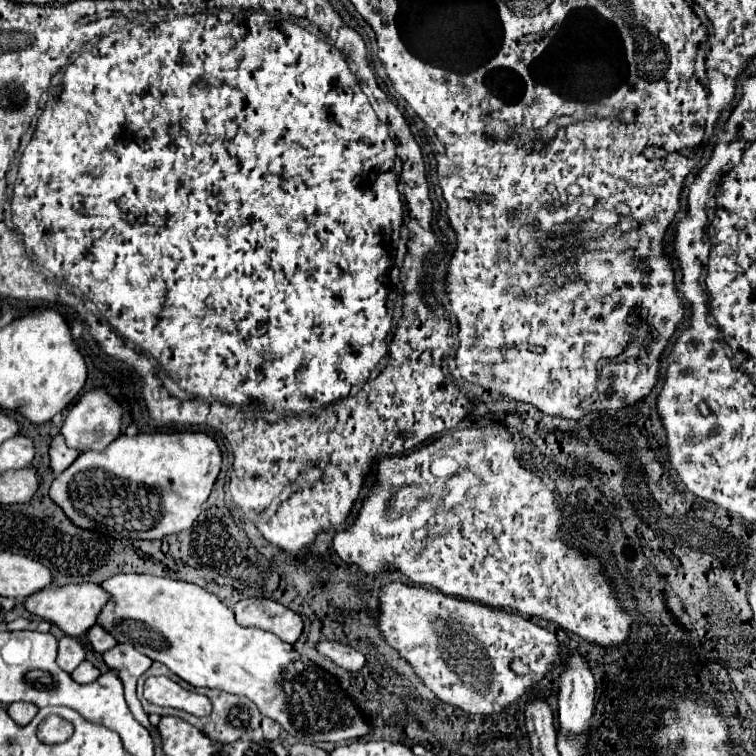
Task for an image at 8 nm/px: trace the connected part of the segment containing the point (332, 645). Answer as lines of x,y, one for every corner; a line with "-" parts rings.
322,639
316,643
316,649
318,649
318,653
330,657
336,665
340,665
346,671
360,671
366,663
366,657
360,651
356,651
354,647
344,645
344,643

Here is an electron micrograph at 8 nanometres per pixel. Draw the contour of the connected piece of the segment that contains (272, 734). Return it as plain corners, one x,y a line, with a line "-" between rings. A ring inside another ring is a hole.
262,717
262,731
264,731
264,739
278,739
280,725
274,719

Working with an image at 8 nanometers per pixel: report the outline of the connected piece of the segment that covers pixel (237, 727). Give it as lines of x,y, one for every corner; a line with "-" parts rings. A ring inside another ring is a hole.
152,663
152,667
138,679
138,699
140,699
140,703
142,703
142,707
144,707
144,711
150,715
150,713
156,713
156,715
176,715
176,717
182,717
182,719
186,719
188,723
192,723
192,725
196,725
200,731
204,731
210,739
214,739
214,741
218,741
218,743
232,743
232,741
238,741
246,731
252,731
252,729
256,729
258,725
260,725
260,711
258,711
258,707
250,701
250,699
246,699
246,697
238,697
238,695
230,695
230,693
226,693
226,691
218,691
218,689
194,689
192,685
188,685
186,681
182,681
180,677
176,677
168,667
164,667
162,663
-
150,675
164,675
164,677
170,677
170,679
174,679
176,683
180,683
182,687
186,687
186,689
190,689
190,691
200,691
202,695
206,695
206,697
210,697
210,701
214,703
214,711
210,713
210,717
194,717
194,715
190,715
190,713
184,713
184,711
180,711
180,709
166,709
166,707
158,707
158,705
154,705
154,703
148,703
146,699
144,699
144,695
142,695
142,685
144,685
144,681
150,677

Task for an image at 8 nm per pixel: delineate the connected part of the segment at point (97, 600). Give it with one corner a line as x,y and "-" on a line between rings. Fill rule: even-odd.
80,583
80,585
66,585
66,587
48,587
42,589
30,599
26,599
26,609
54,625
58,625
70,637
82,637
90,627
98,623
98,615
102,607
110,601
110,593
102,591
102,587
94,583

